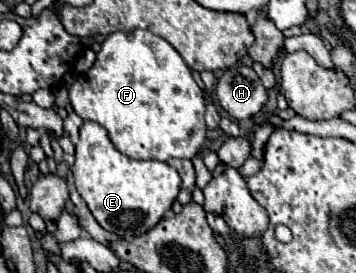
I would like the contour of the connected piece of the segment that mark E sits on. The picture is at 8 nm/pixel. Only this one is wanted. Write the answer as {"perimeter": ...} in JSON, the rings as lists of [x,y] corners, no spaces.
{"perimeter":[[[85,121],[79,133],[81,139],[77,143],[75,165],[71,171],[77,191],[97,223],[125,241],[153,229],[177,199],[181,187],[177,171],[163,161],[139,161],[123,155],[115,149],[107,131],[93,121]]]}

